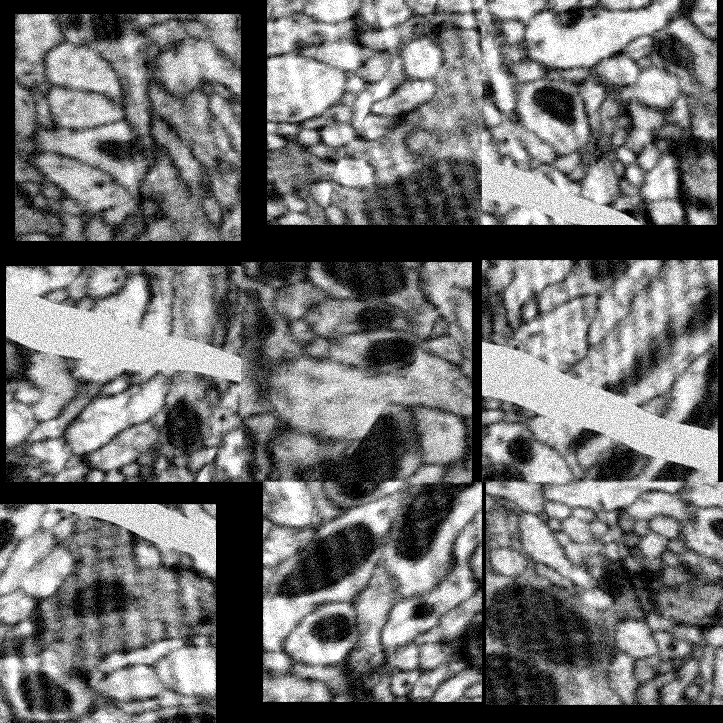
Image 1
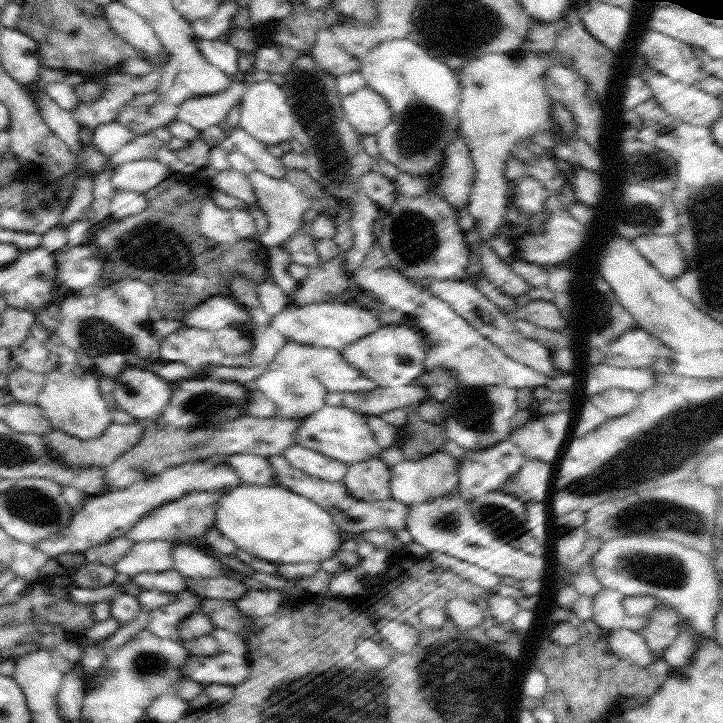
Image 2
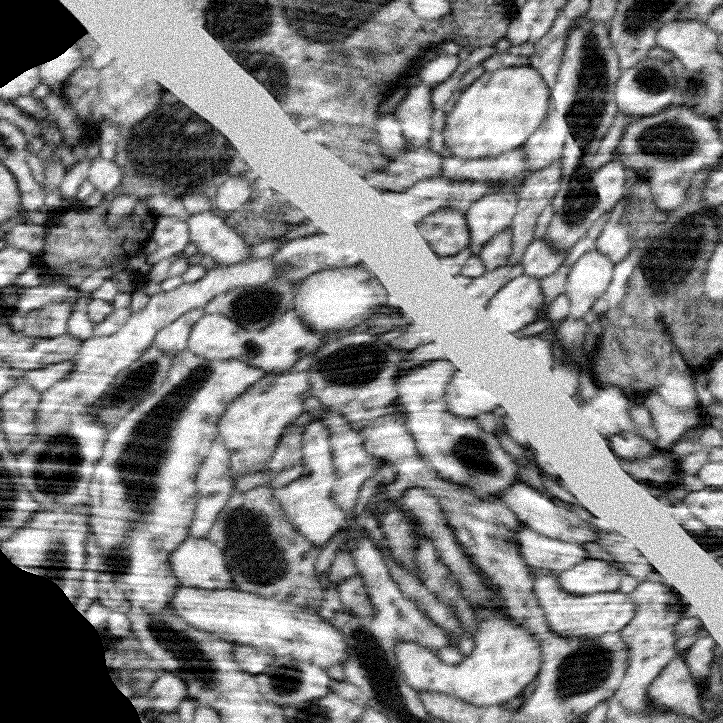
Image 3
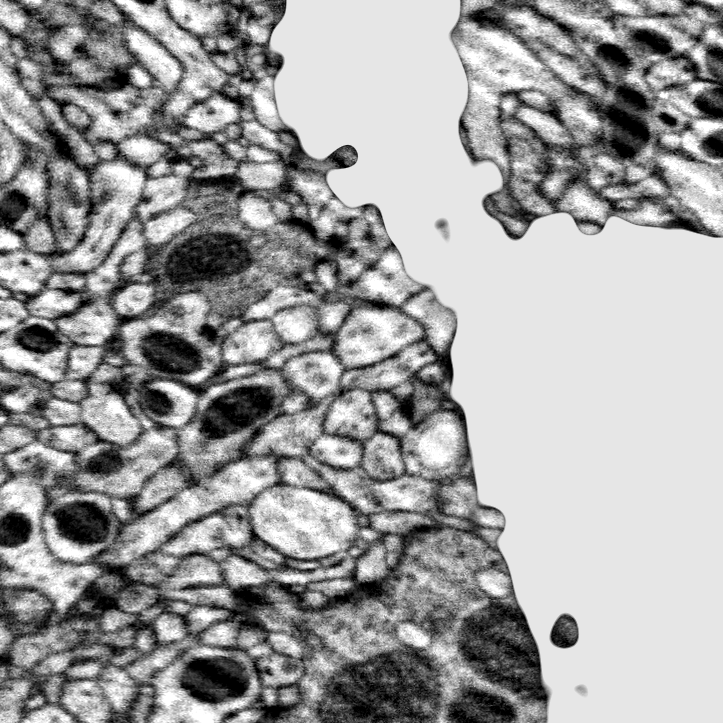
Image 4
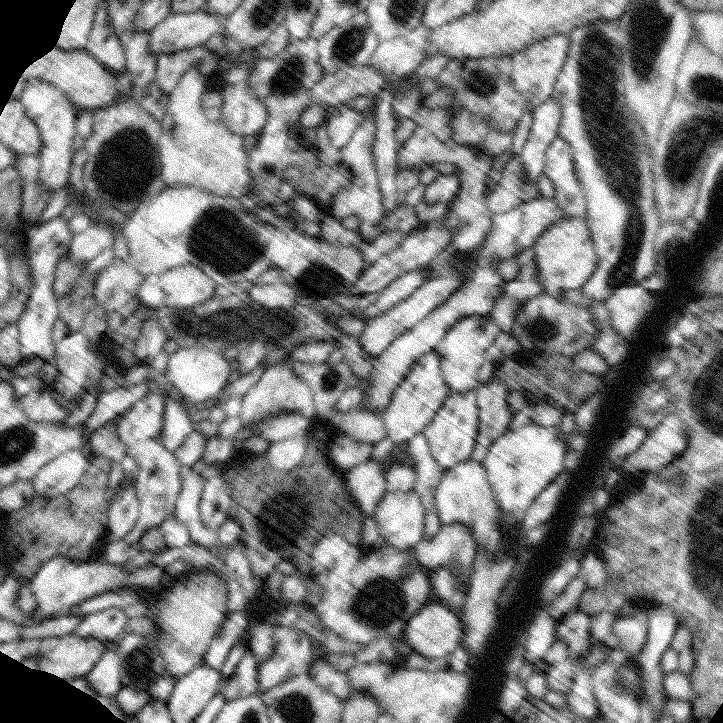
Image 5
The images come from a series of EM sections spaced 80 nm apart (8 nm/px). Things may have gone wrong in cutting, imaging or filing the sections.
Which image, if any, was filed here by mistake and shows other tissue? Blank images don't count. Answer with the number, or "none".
none

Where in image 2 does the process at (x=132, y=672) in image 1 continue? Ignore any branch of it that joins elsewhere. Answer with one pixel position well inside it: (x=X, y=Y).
(x=188, y=349)

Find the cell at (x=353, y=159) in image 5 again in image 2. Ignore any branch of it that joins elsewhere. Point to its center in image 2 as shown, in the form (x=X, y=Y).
(x=566, y=236)

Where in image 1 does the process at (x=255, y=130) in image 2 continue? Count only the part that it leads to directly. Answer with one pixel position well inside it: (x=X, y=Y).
(x=654, y=88)

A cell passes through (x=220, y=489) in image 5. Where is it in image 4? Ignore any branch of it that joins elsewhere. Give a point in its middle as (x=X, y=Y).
(x=161, y=194)

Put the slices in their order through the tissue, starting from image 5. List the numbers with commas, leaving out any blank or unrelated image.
5, 2, 4, 3, 1

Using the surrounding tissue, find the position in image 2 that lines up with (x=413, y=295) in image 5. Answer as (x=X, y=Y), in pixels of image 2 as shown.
(x=418, y=293)

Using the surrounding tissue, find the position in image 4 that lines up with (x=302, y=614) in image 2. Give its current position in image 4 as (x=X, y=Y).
(x=345, y=608)

